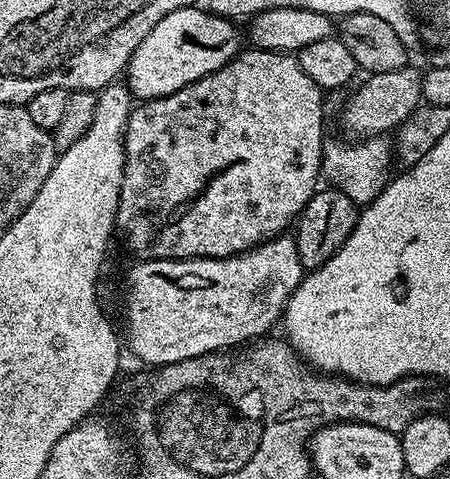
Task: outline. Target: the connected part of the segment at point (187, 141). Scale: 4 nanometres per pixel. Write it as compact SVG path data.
M262 50L240 51L239 55L231 60L225 66L221 66L221 70L217 70L213 74L209 74L205 78L201 78L197 82L193 82L189 86L185 86L181 90L177 90L168 96L162 96L156 100L142 101L138 106L132 107L131 116L127 119L127 129L123 135L123 149L125 150L125 166L123 167L123 185L121 186L121 198L117 206L117 214L115 215L115 226L118 235L123 235L123 240L127 243L129 251L135 255L140 261L145 260L224 260L226 256L242 256L243 253L251 251L252 248L258 248L264 244L266 240L274 240L276 236L286 233L292 227L293 221L298 217L299 211L303 209L309 202L309 198L313 198L317 189L320 187L321 169L323 167L323 150L325 147L325 139L323 140L323 96L324 89L317 86L317 82L313 82L313 78L309 78L309 74L305 74L305 70L301 70L298 59L294 55L285 52L264 52Z

